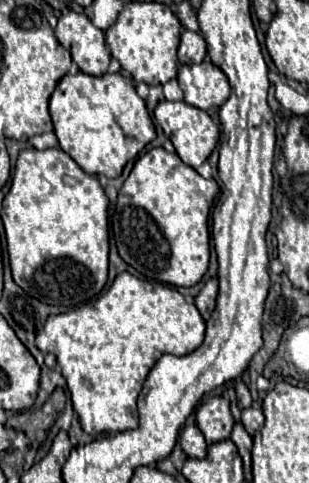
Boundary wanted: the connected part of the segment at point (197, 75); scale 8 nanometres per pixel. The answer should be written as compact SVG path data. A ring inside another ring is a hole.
M209 58L201 64L181 66L177 80L185 94L185 102L201 110L221 106L231 94L227 76Z

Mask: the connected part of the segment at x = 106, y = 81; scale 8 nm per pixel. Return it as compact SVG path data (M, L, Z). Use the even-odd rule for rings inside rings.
M77 72L63 76L51 96L51 118L59 146L87 174L105 174L117 178L125 164L133 160L153 138L155 126L145 108L145 100L137 96L131 78L125 74L91 76Z

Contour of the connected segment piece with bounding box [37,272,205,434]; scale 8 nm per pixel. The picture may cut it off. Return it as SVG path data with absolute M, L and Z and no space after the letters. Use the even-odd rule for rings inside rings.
M121 272L97 302L87 303L65 314L49 316L43 332L37 336L37 348L41 352L51 352L57 356L57 364L61 366L63 378L67 380L73 408L79 414L83 430L87 434L101 434L137 428L137 396L153 364L163 354L185 356L193 352L201 346L203 336L205 320L199 314L197 306L187 302L183 294L167 284L139 280L129 272Z

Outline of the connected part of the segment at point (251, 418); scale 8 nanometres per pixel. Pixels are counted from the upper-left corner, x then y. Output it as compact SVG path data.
M251 406L251 408L243 410L243 414L241 414L241 422L243 422L245 430L253 436L255 432L259 432L259 430L263 428L263 424L265 424L265 416L263 416L261 410L257 410L257 408Z

